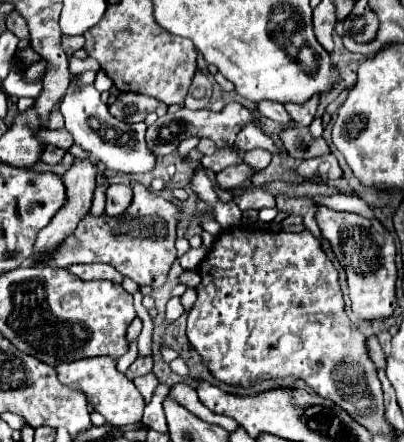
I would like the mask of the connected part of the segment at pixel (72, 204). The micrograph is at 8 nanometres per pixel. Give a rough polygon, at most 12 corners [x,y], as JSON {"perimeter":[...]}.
{"perimeter":[[75,159],[65,171],[67,205],[39,231],[29,257],[43,265],[87,217],[97,165]]}

